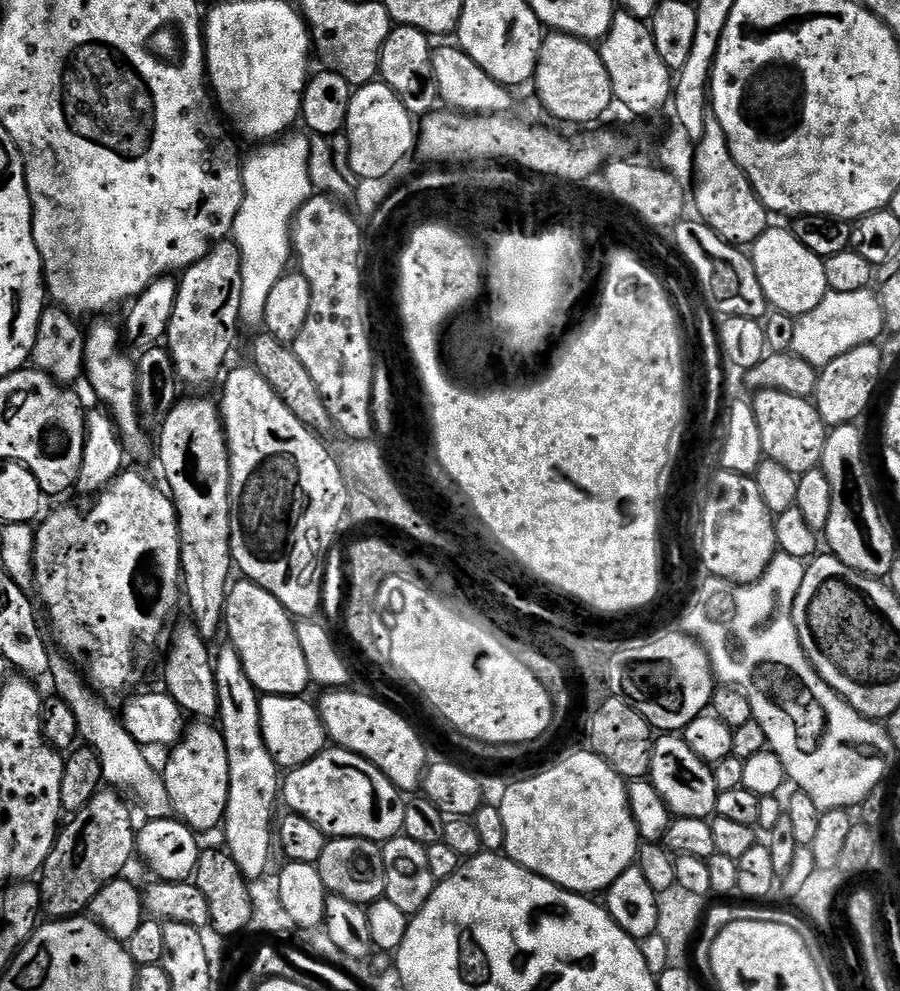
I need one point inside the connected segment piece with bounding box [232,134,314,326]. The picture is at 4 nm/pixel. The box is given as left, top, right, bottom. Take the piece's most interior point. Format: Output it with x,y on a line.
276,181

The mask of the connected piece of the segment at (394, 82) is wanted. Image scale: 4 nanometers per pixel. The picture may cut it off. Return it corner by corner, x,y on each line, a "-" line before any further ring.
405,24
393,27
382,46
379,79
398,94
402,106
413,118
423,118
437,111
441,103
440,90
434,70
434,44
427,32

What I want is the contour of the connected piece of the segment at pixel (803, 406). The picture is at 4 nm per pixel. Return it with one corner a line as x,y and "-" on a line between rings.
762,390
753,397
750,403
754,418
758,418
765,457
778,462
778,466
786,466
786,470
790,470
797,478
806,474
806,470
820,467
822,450
830,429
822,422
815,403
811,399
794,398
794,394
786,394
782,390

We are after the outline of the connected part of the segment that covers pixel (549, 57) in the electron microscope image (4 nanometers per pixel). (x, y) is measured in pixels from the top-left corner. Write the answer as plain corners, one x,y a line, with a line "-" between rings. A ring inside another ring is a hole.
549,33
543,42
536,67
534,85
545,108
556,118
572,124
586,124
598,119
610,106
613,107
615,96
613,83
602,63
599,49
589,41
576,39
564,33

